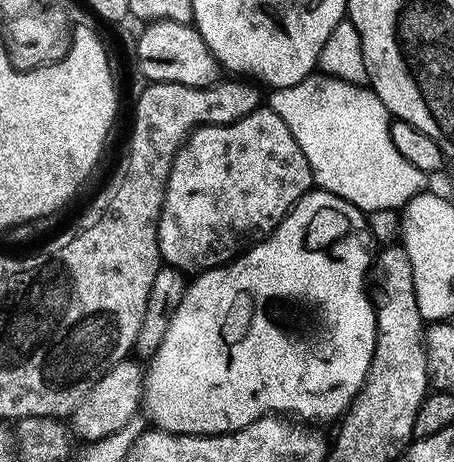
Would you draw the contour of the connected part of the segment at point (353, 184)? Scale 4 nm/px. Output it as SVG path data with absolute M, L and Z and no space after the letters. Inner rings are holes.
M320 68L306 73L301 80L296 80L293 84L272 88L269 93L267 107L273 108L286 122L290 134L294 134L296 148L302 150L309 177L323 184L325 188L333 188L350 203L365 206L364 204L376 204L379 200L395 201L416 184L416 179L421 179L420 169L402 154L398 146L392 113L367 83Z

